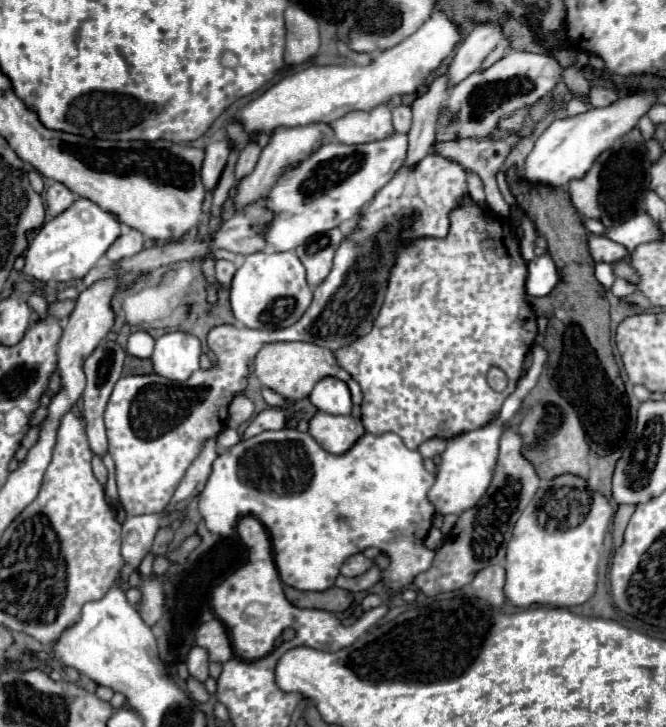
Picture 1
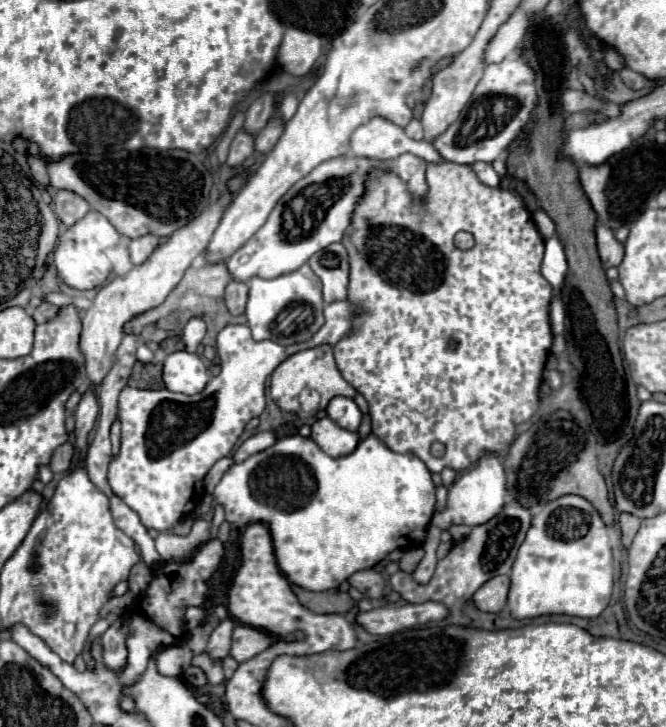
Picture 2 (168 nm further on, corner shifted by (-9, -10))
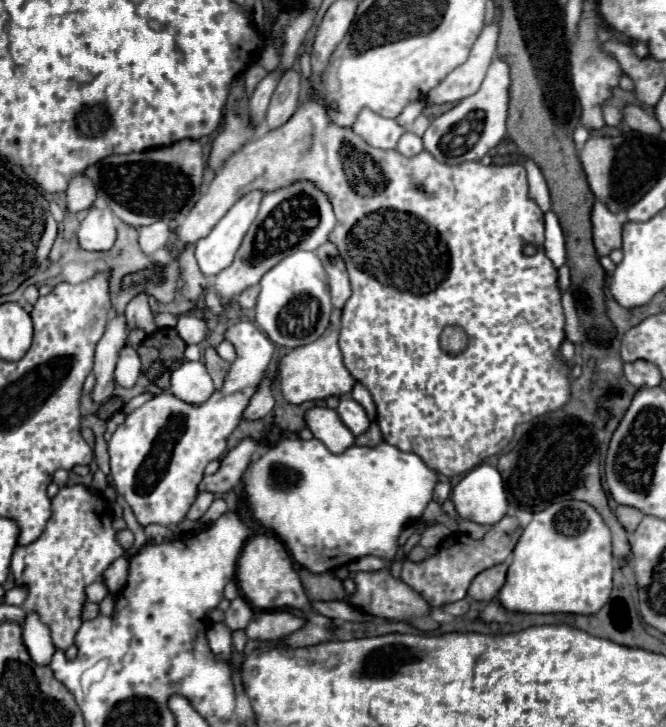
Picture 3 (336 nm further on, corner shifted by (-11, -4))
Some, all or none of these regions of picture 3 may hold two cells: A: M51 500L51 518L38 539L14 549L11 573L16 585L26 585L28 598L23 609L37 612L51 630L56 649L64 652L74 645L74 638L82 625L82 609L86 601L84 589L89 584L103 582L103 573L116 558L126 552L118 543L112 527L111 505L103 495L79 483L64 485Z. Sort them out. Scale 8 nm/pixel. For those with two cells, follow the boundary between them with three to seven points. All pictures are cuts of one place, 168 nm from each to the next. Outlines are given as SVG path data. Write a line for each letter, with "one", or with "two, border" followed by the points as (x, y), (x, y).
A: one

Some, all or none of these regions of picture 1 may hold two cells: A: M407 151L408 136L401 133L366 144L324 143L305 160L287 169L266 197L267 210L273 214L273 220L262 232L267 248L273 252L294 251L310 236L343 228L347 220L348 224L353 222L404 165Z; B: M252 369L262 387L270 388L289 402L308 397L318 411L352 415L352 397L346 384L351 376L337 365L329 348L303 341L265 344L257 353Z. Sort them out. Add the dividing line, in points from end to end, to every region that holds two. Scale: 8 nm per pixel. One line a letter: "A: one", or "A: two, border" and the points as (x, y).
A: one
B: two, border (346, 382), (336, 377), (326, 376), (312, 388), (307, 396)

